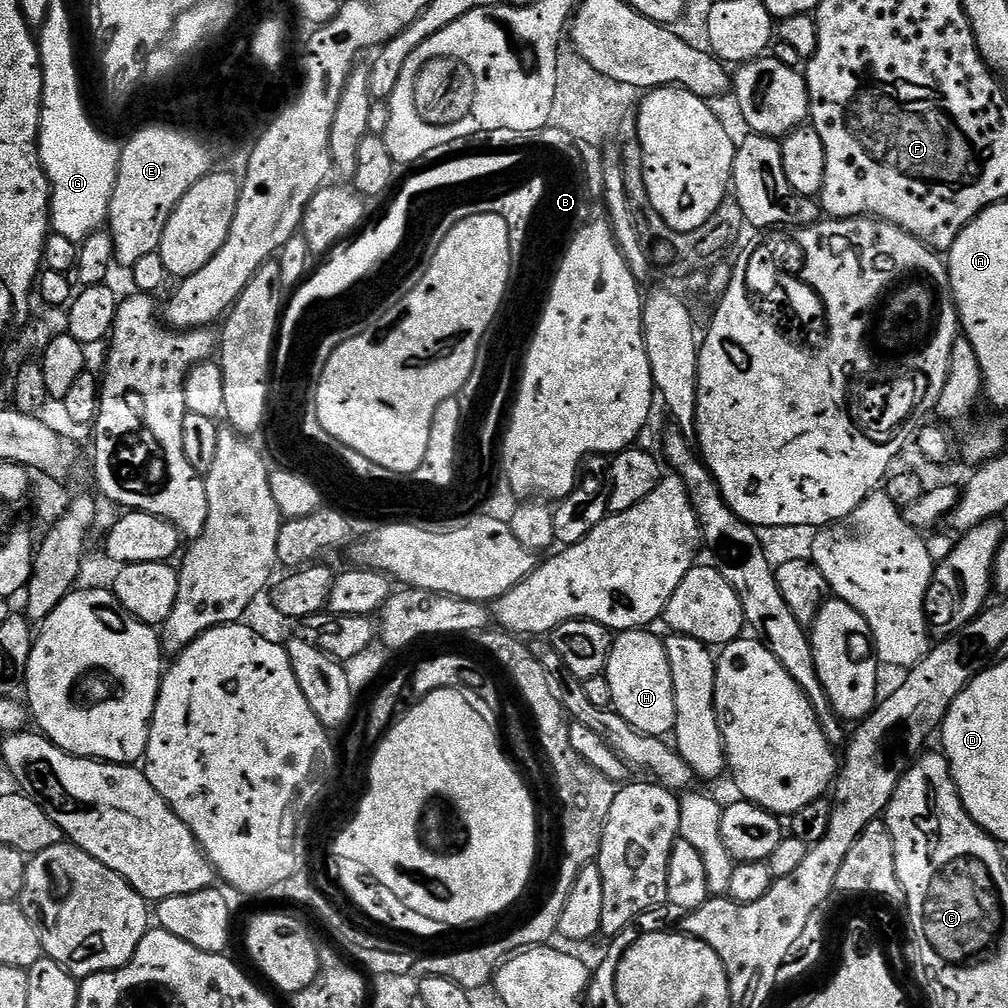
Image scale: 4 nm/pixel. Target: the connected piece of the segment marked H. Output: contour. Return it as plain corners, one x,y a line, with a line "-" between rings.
633,630
619,633
612,641
606,675
610,682
612,707
618,714
622,714
622,718
626,718
626,722
630,722
630,726
634,726
637,732
647,736
664,738
675,729
674,686
670,674
670,662
666,658
664,640
661,637
656,637
652,630

